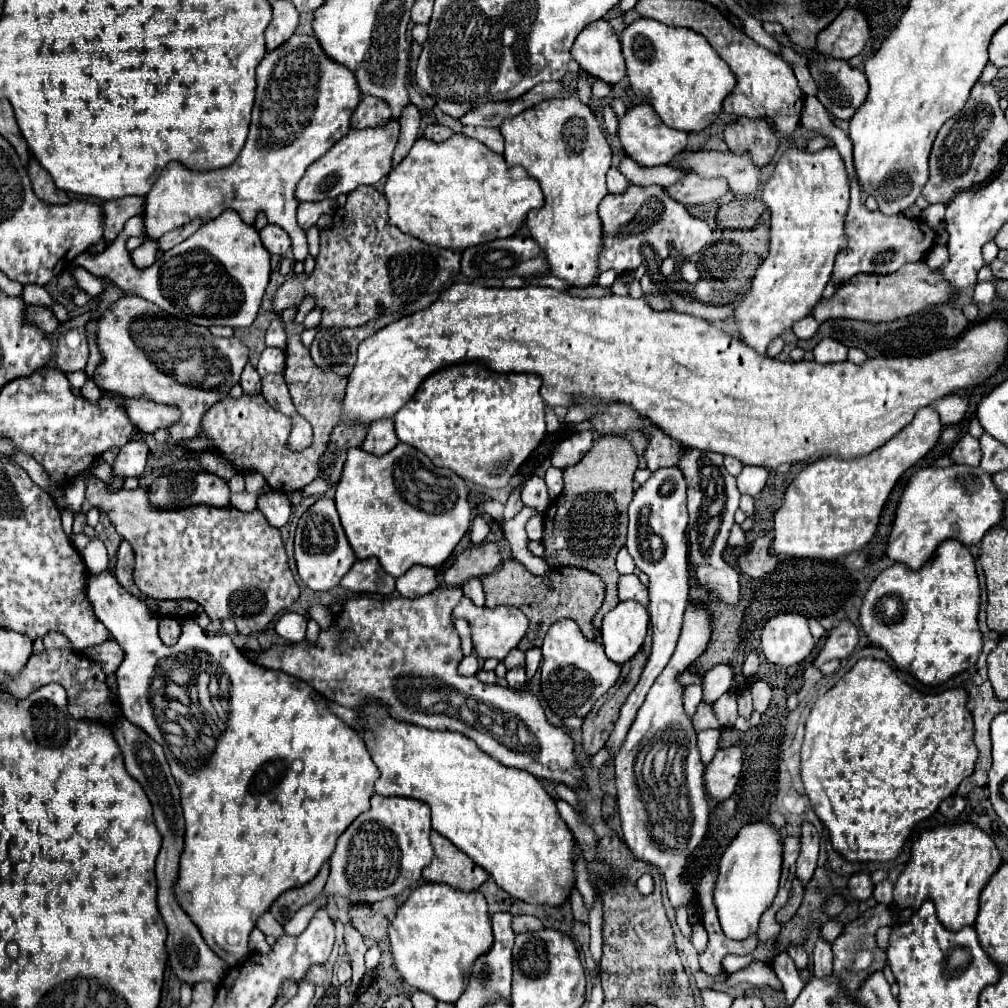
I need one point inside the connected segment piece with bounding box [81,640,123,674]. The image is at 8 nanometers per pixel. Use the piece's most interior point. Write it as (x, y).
(109, 655)

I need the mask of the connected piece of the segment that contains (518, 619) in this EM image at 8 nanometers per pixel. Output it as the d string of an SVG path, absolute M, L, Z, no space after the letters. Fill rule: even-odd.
M461 598L461 602L453 610L453 620L457 620L457 618L469 620L471 638L473 638L473 652L483 660L487 660L487 658L503 660L507 656L507 652L511 648L515 648L519 644L519 640L525 636L525 630L529 624L527 616L519 608L511 608L511 606L499 606L499 608L481 606L479 608L469 598Z

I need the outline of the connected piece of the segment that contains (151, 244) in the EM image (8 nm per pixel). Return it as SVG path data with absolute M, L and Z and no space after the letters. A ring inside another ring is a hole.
M145 236L143 244L133 252L133 260L137 268L147 268L155 262L157 258L157 240L151 236Z

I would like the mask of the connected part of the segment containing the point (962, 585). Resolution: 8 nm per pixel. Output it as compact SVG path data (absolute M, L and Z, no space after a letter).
M945 540L917 572L901 564L883 570L865 594L859 622L869 642L887 650L899 670L915 676L925 686L939 686L977 662L983 644L977 614L975 560L967 546Z

